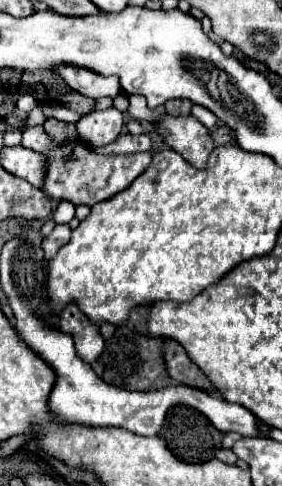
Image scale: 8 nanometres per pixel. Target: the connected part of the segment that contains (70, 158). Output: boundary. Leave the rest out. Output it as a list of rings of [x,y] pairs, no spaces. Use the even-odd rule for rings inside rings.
[[[42,125],[26,127],[22,131],[22,145],[38,151],[46,161],[46,183],[44,191],[58,201],[72,201],[74,205],[94,205],[112,195],[124,191],[152,161],[152,153],[134,153],[126,157],[114,155],[98,155],[90,151],[80,141],[70,141],[62,147],[52,147],[52,139],[44,133]]]

